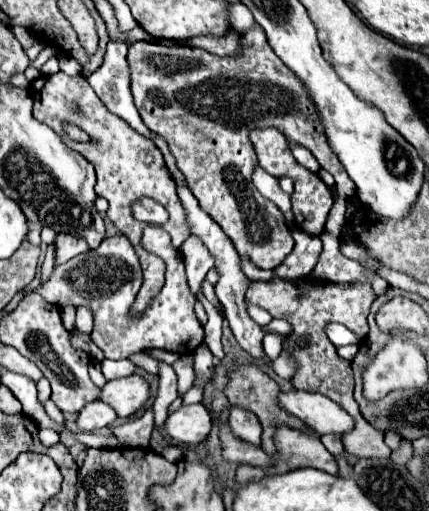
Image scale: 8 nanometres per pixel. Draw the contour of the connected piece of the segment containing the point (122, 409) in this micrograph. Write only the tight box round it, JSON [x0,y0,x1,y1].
[98,375,148,419]

